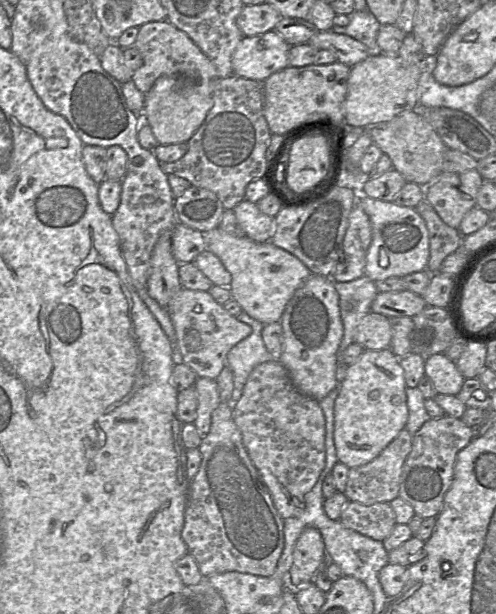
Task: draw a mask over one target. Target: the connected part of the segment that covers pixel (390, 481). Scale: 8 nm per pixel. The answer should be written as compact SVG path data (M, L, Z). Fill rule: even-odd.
M403 428L375 459L365 465L350 468L344 491L347 499L363 505L372 505L378 502L390 503L397 498L399 496L402 468L412 448L412 436Z

